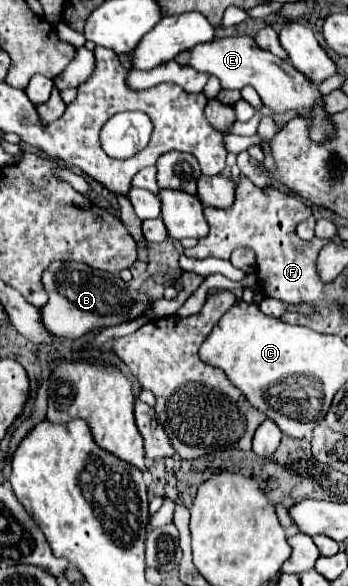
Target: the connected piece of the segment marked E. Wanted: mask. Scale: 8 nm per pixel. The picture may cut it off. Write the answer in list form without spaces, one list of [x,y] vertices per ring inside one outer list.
[[[234,36],[234,38],[222,38],[222,40],[200,44],[188,52],[180,52],[176,62],[218,76],[224,90],[242,90],[244,86],[254,86],[262,102],[270,106],[276,114],[286,110],[304,110],[304,116],[312,118],[310,136],[314,142],[326,140],[326,136],[332,132],[328,114],[322,108],[322,96],[318,92],[318,86],[312,84],[306,76],[302,76],[296,68],[292,68],[292,64],[286,64],[286,60],[280,60],[274,54],[260,50],[254,38],[250,36]]]

